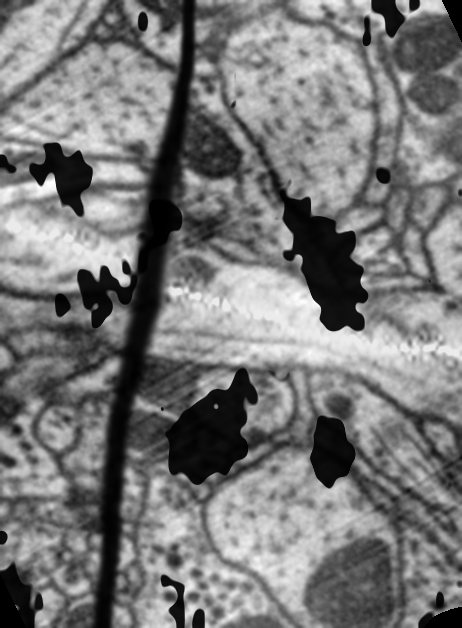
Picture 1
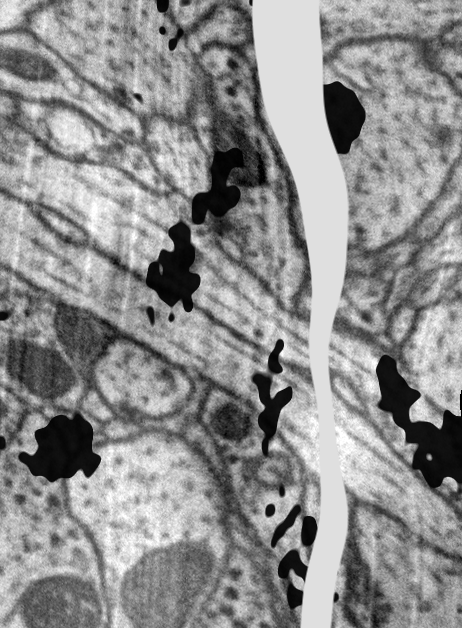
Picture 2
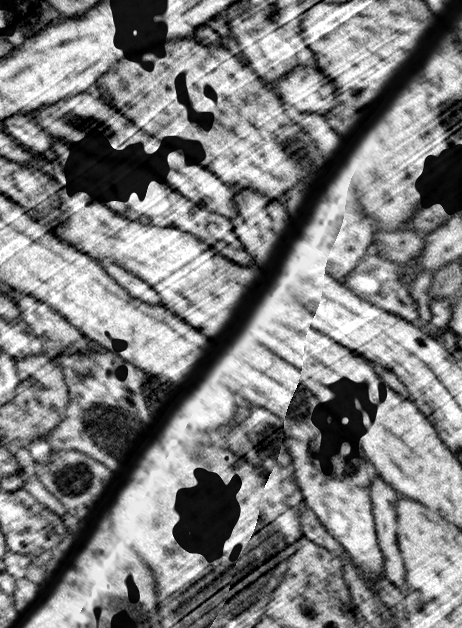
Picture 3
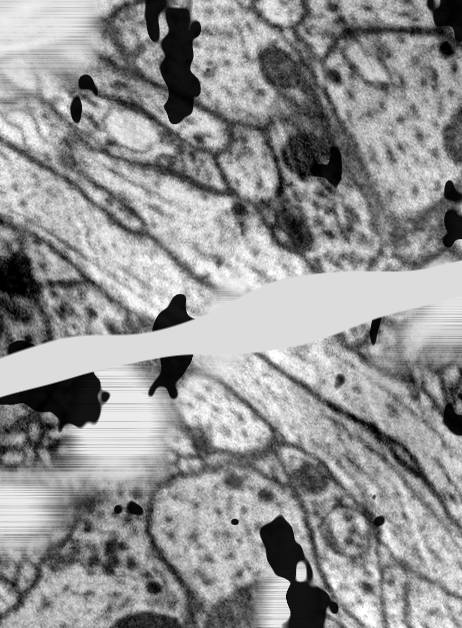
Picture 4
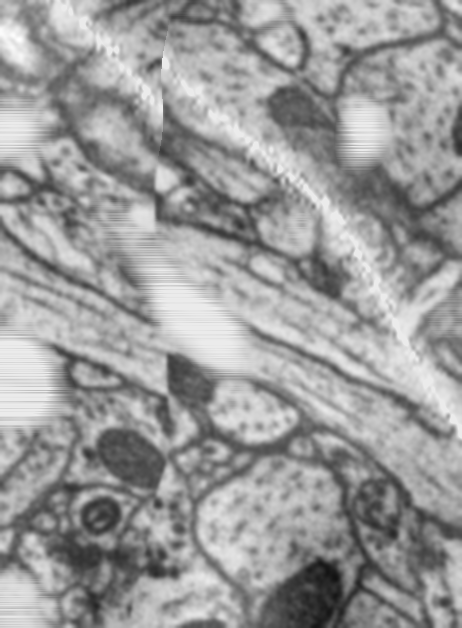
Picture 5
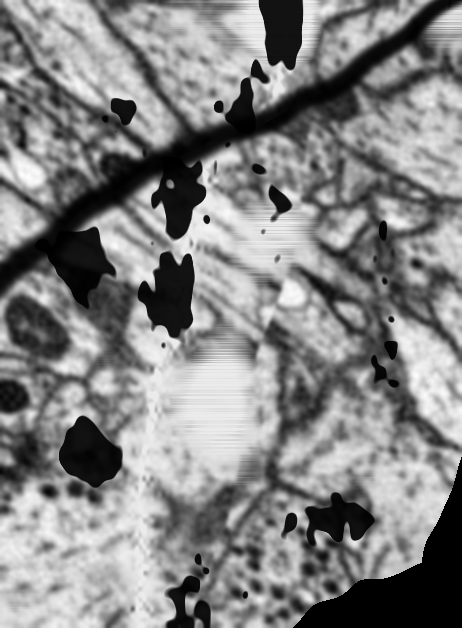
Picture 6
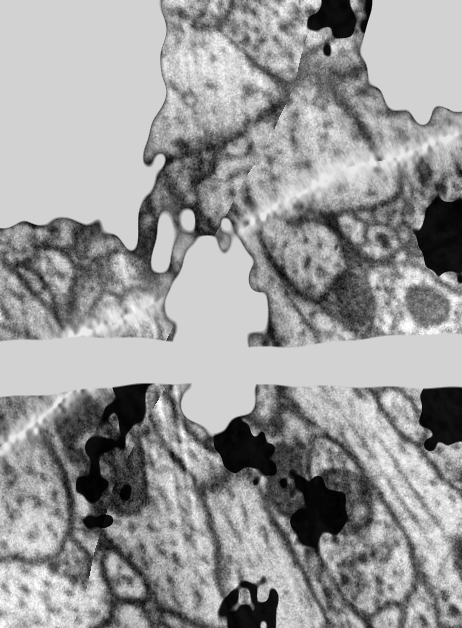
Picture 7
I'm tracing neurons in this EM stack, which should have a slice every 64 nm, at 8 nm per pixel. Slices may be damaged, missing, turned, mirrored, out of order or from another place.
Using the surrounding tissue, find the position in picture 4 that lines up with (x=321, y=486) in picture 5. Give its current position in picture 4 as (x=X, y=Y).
(x=289, y=503)

